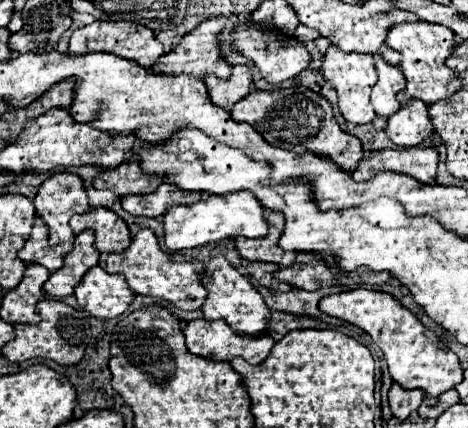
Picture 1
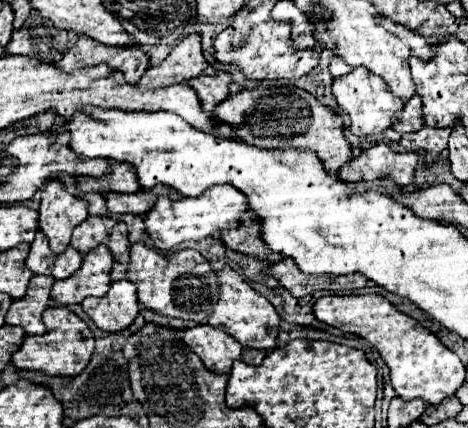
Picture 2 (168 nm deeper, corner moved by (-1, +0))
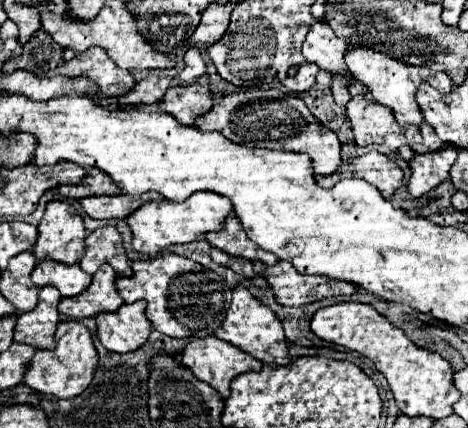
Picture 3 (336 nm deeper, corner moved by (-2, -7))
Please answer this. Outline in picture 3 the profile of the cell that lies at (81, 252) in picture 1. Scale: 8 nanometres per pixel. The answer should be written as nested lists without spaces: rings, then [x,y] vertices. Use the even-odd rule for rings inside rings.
[[[109,265],[99,267],[91,287],[87,287],[87,291],[83,295],[77,295],[75,299],[63,297],[59,303],[59,311],[77,321],[85,317],[95,317],[99,313],[117,311],[123,305],[123,299],[117,293],[115,279],[117,279],[117,273]]]

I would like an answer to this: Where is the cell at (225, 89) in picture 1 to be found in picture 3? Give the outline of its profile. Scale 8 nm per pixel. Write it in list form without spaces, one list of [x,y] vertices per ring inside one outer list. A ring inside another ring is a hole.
[[[203,75],[193,85],[171,87],[157,105],[161,111],[171,113],[179,123],[193,125],[193,121],[199,115],[211,109],[213,93],[209,91],[209,83],[205,81],[205,75]]]

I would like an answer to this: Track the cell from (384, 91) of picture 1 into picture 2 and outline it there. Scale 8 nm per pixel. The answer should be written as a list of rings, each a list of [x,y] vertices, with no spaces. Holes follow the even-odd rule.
[[[414,94],[410,100],[404,102],[404,108],[402,108],[402,110],[398,112],[398,116],[396,116],[398,122],[394,122],[392,128],[394,128],[396,132],[400,132],[400,134],[404,134],[404,132],[414,132],[414,130],[422,128],[424,120],[422,120],[422,110],[420,110],[420,106],[422,106],[422,100]]]

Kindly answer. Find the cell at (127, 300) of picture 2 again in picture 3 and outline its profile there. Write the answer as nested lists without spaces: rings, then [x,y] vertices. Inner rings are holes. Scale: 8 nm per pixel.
[[[125,303],[115,313],[99,313],[97,337],[105,349],[115,353],[131,353],[141,349],[151,333],[151,323],[145,317],[145,303]]]

